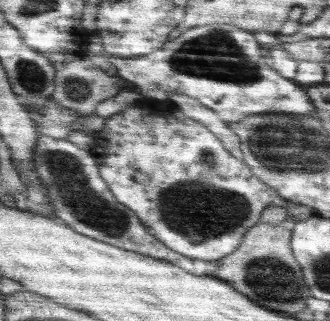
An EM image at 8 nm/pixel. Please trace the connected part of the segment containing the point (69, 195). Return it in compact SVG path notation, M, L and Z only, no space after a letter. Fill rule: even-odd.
M37 123L37 132L39 132L36 146L34 147L34 156L32 164L34 170L40 179L40 182L46 187L48 191L48 199L50 199L50 205L55 212L56 219L65 221L71 229L75 229L77 233L83 233L87 237L93 237L97 241L103 241L103 243L109 243L109 245L115 245L115 247L121 247L121 249L127 249L127 251L134 251L141 255L146 255L152 258L159 258L161 260L168 261L177 267L181 267L185 271L192 273L196 276L205 276L207 271L207 263L203 263L203 260L195 260L188 258L186 255L181 255L178 251L173 251L170 247L167 247L164 243L161 243L155 235L153 235L147 226L144 226L137 214L133 214L122 203L116 200L116 197L112 194L112 191L108 188L106 181L100 174L97 162L89 151L80 149L77 145L66 139L53 139L48 135L41 134Z

